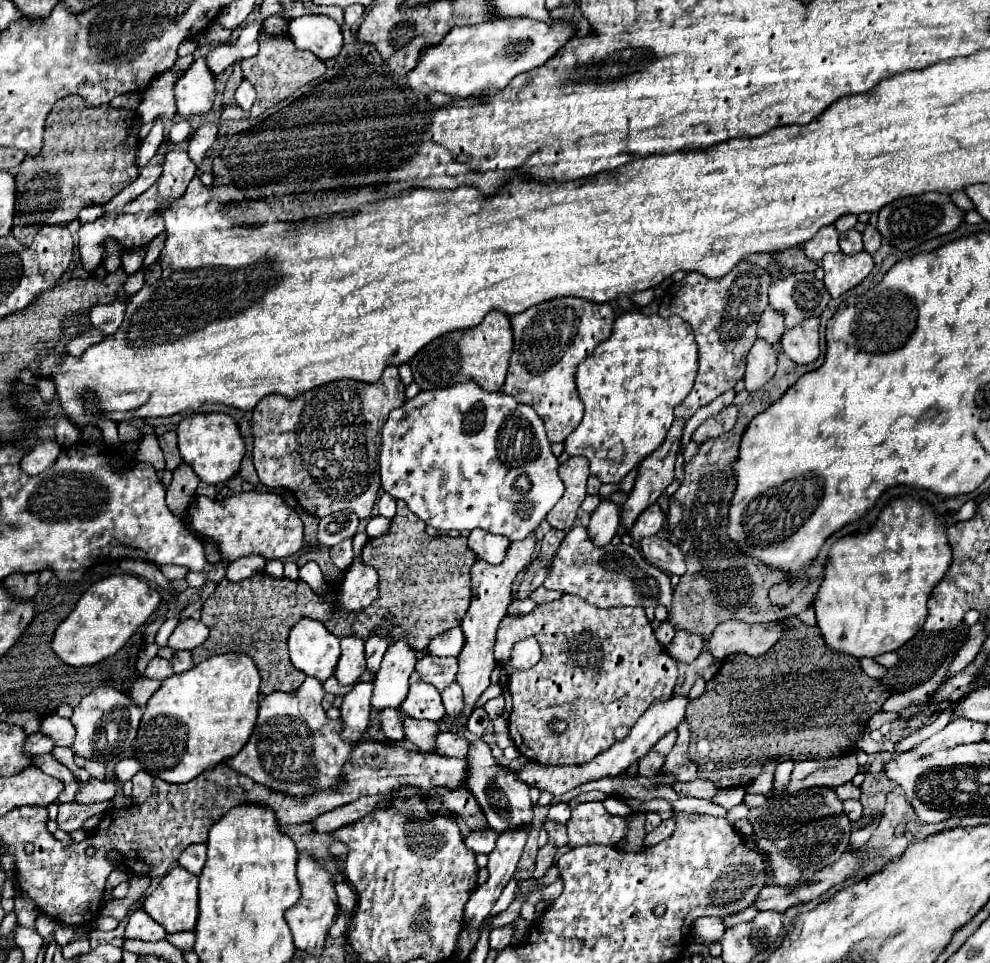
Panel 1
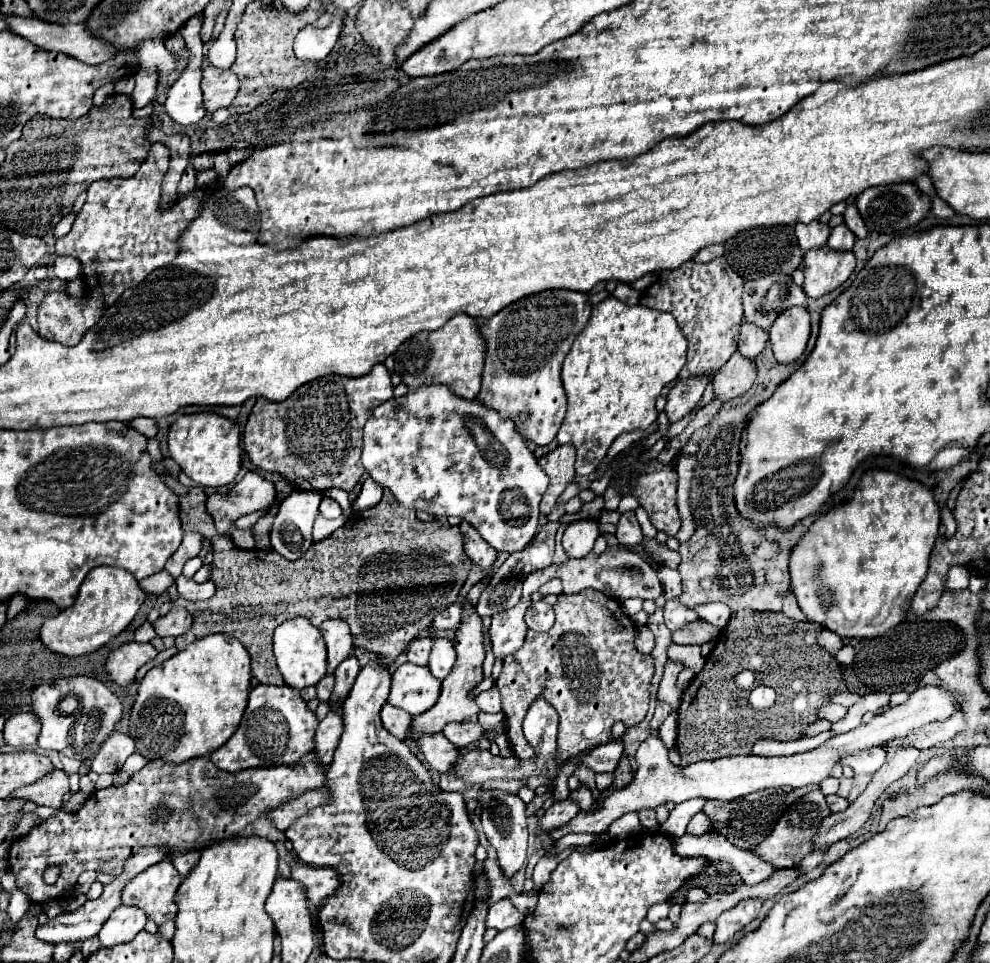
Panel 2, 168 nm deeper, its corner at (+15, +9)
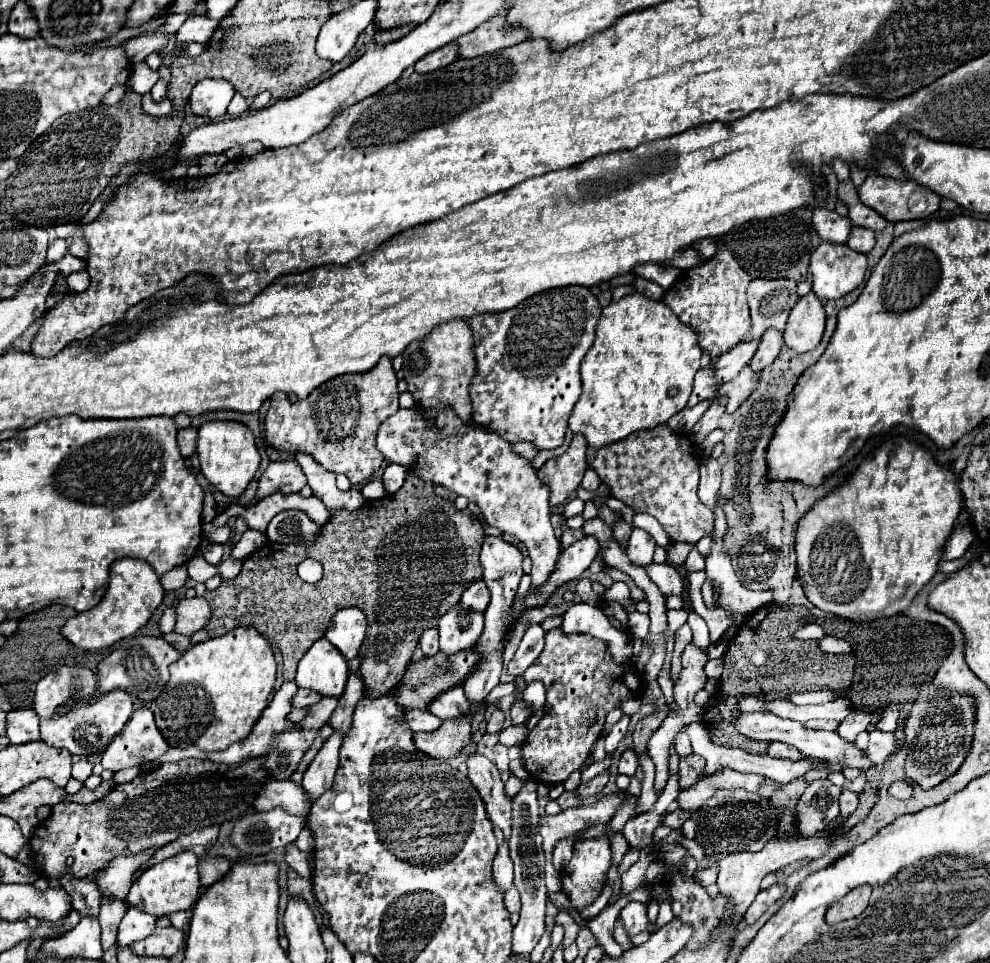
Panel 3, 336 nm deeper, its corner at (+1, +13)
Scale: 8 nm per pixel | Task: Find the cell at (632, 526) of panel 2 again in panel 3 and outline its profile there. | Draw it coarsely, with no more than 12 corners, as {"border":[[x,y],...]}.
{"border":[[633,528],[627,556],[635,566],[653,562],[655,540]]}

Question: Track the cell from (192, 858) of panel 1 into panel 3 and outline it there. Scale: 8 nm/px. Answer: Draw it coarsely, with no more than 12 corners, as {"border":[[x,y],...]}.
{"border":[[225,858],[199,860],[201,886],[213,886],[231,870]]}

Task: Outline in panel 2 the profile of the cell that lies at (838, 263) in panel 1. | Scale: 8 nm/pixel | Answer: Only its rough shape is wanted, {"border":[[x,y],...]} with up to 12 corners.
{"border":[[809,250],[803,290],[811,298],[835,290],[855,270],[851,250]]}

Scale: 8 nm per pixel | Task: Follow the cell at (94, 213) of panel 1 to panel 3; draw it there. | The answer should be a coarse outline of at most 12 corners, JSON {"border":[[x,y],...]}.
{"border":[[55,240],[49,246],[47,262],[63,258],[67,252],[65,240]]}

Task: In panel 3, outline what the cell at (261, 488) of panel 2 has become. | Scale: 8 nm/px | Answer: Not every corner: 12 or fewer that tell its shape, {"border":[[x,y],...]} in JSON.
{"border":[[297,460],[271,462],[259,480],[261,500],[275,490],[291,494],[305,484]]}

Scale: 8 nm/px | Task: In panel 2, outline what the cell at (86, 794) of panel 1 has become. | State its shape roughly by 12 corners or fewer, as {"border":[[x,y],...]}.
{"border":[[53,768],[33,786],[11,798],[39,806],[61,806],[69,792],[69,774]]}

